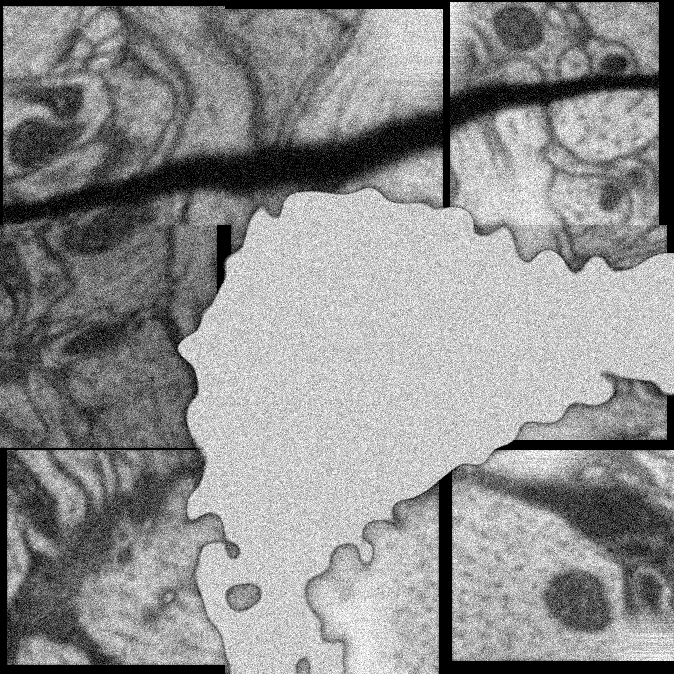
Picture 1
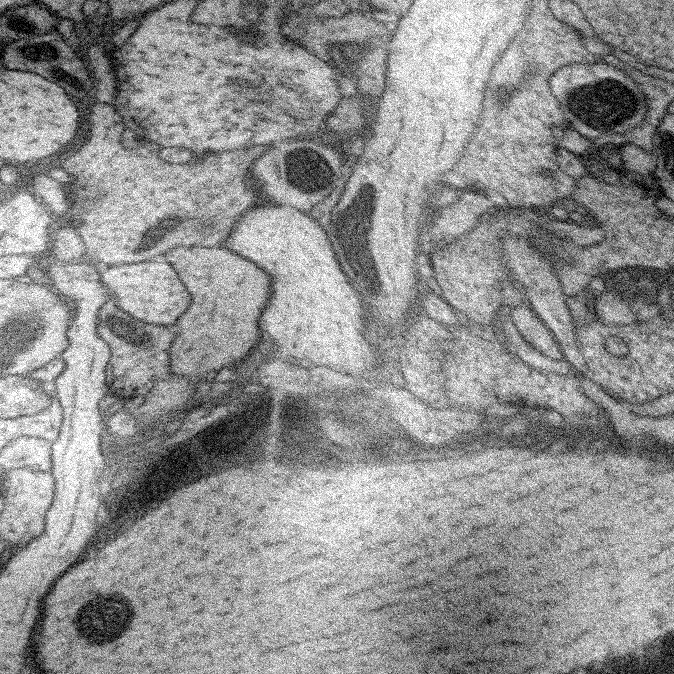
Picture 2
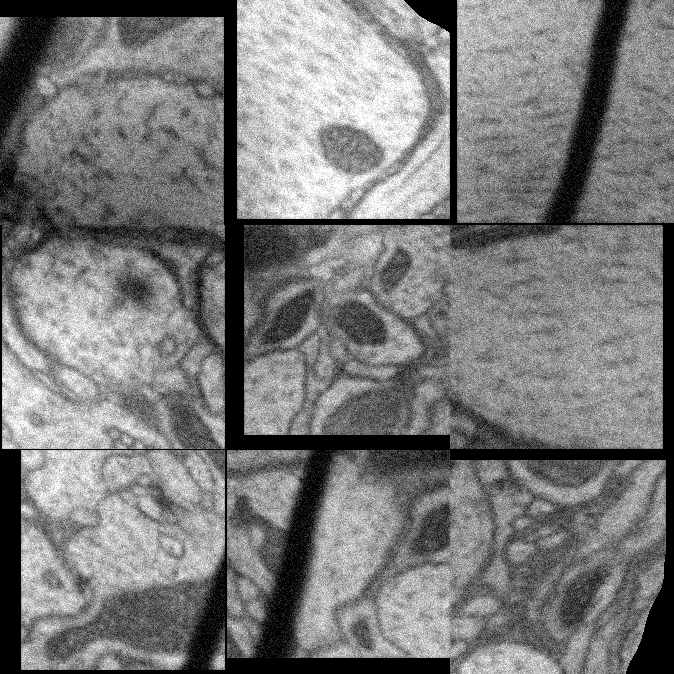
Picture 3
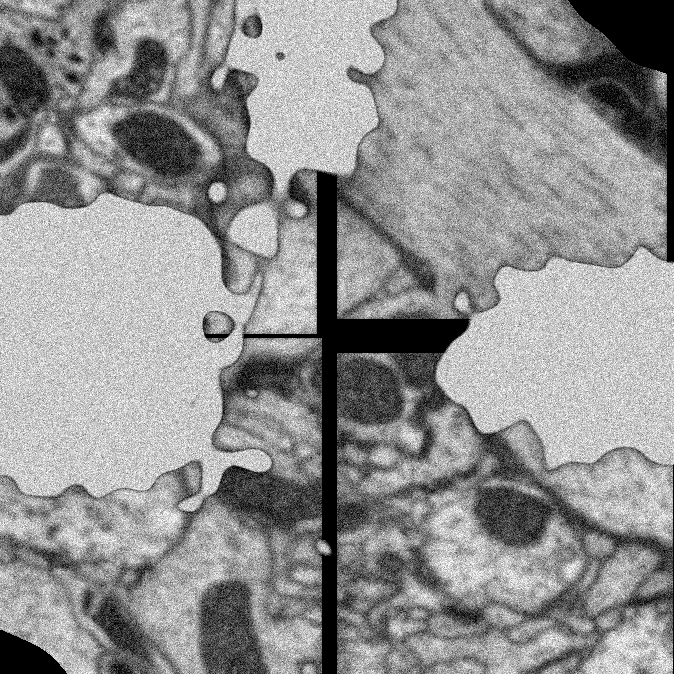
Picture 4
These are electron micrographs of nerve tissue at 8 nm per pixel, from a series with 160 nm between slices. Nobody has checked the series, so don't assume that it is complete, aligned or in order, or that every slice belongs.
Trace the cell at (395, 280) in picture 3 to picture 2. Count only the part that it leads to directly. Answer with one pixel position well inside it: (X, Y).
(28, 496)

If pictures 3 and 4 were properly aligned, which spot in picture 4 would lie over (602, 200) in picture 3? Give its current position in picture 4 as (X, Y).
(367, 170)

